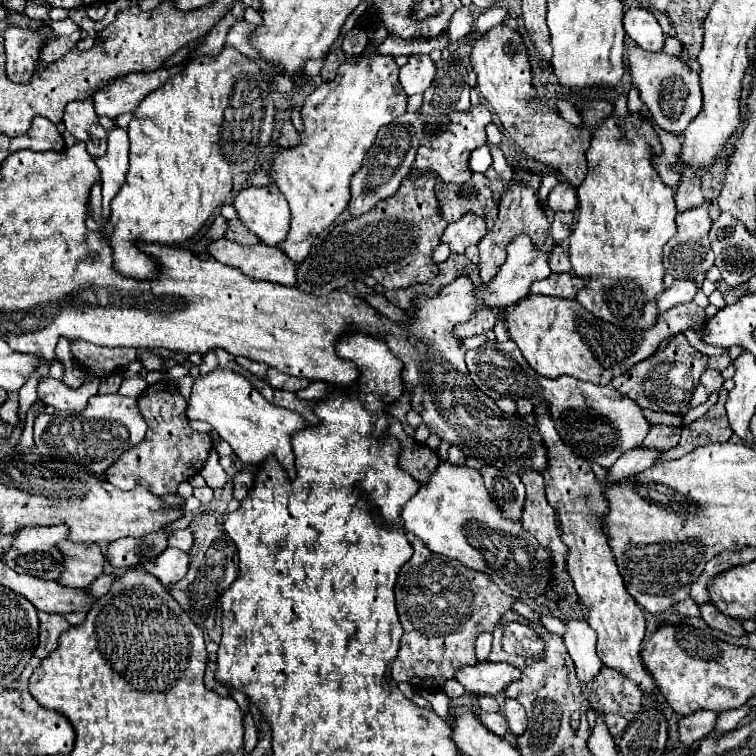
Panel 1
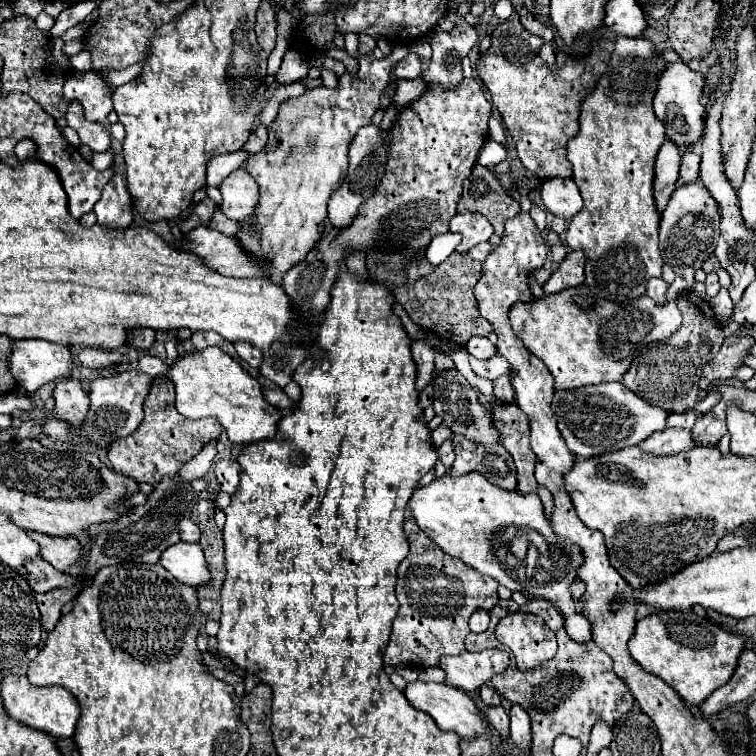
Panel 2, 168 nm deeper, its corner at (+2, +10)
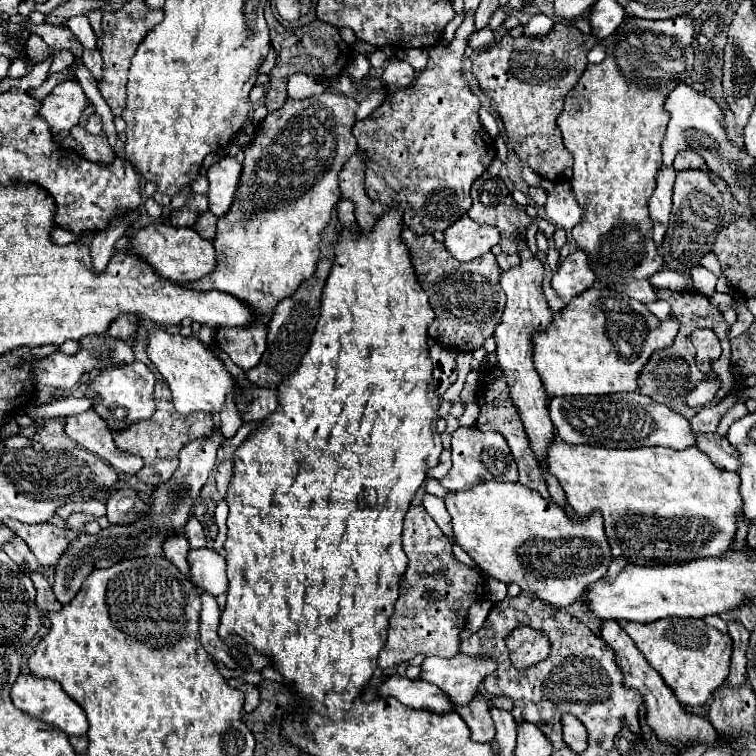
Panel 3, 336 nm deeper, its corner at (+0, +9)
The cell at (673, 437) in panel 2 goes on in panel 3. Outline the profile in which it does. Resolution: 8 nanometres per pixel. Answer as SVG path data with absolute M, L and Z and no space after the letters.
M697 433L697 449L707 453L713 463L717 463L721 469L739 473L739 451L727 441L727 437L721 437L717 433Z

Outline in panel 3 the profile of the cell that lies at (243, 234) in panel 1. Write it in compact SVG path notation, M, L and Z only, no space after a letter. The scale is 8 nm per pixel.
M205 211L199 219L197 219L197 223L193 225L193 229L203 237L203 239L213 239L213 233L215 233L215 223L217 223L217 217L213 215L213 213L209 213L209 211Z

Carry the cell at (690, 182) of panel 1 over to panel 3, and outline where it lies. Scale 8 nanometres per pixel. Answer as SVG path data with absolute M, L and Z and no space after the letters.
M691 149L689 151L679 151L677 157L675 157L675 163L673 163L675 171L681 171L681 169L701 169L703 165L705 165L703 157L699 153L691 151Z

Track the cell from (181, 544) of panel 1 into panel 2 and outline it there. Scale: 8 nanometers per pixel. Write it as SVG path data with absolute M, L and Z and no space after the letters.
M183 518L179 522L179 536L181 536L183 542L197 542L199 536L201 536L201 532L199 532L197 524L193 524L189 518Z

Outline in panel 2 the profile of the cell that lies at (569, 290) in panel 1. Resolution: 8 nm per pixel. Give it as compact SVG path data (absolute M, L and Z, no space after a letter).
M569 252L567 258L559 264L559 268L549 276L549 280L543 284L543 292L545 294L557 294L561 290L567 288L575 288L579 284L583 284L585 276L583 276L583 252Z

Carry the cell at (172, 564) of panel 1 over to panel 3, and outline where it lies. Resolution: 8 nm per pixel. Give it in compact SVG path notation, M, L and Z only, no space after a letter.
M193 549L189 551L189 565L191 565L191 581L211 593L221 595L227 591L227 575L225 575L225 557L213 549Z

